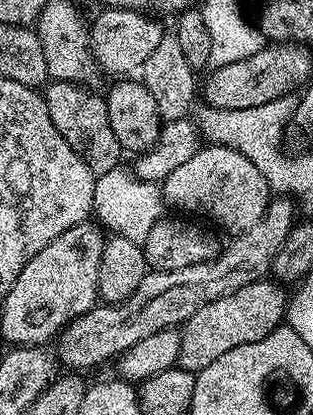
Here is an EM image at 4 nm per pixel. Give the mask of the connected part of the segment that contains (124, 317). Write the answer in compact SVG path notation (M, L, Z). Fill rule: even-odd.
M272 197L265 208L265 216L261 216L253 228L238 231L232 237L235 239L224 250L222 247L214 258L185 268L148 272L141 284L137 284L133 296L124 302L92 306L89 312L64 326L58 335L60 363L71 372L91 370L110 358L111 361L118 359L119 355L131 350L137 340L145 340L145 336L153 336L153 332L182 327L197 308L205 308L205 304L221 300L221 296L237 292L237 288L245 288L245 284L264 281L270 275L273 256L277 256L281 244L285 244L285 236L289 236L297 222L295 214L297 207L292 199Z

